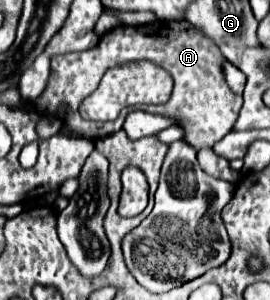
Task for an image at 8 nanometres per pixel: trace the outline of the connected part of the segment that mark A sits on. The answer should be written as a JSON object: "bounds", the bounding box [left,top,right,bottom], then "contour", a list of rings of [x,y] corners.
{"bounds":[32,21,242,151],"contour":[[[154,21],[150,25],[118,27],[118,31],[108,31],[98,41],[98,47],[92,47],[90,51],[52,57],[50,79],[46,83],[46,91],[42,91],[42,95],[36,101],[32,101],[32,107],[36,107],[44,115],[56,115],[62,105],[68,105],[68,111],[64,113],[64,119],[62,119],[64,127],[88,139],[106,137],[114,131],[120,131],[128,113],[122,113],[116,121],[92,123],[92,121],[84,121],[78,115],[78,105],[98,87],[102,75],[110,67],[118,67],[122,63],[132,63],[140,59],[146,59],[162,67],[164,71],[168,71],[174,79],[174,89],[172,89],[172,97],[164,105],[140,105],[128,111],[140,109],[146,113],[164,115],[164,117],[174,119],[184,129],[186,143],[190,143],[196,151],[204,147],[212,147],[224,135],[232,131],[238,119],[240,107],[242,107],[242,97],[234,95],[224,79],[222,65],[226,59],[216,47],[216,43],[212,39],[206,39],[206,35],[202,35],[202,29],[194,27],[188,21],[182,21],[182,23]]]}

